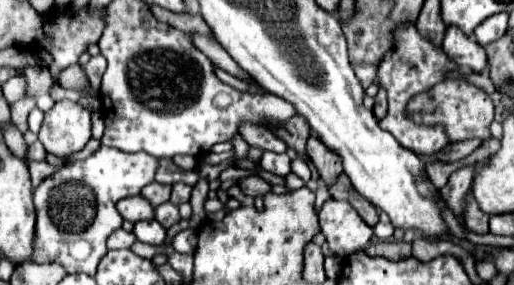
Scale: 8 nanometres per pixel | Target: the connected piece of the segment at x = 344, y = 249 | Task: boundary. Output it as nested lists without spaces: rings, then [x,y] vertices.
[[[326,200],[322,210],[318,212],[318,218],[328,248],[338,258],[348,258],[350,254],[364,250],[372,240],[372,228],[344,200]]]

